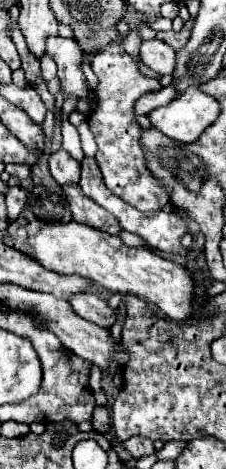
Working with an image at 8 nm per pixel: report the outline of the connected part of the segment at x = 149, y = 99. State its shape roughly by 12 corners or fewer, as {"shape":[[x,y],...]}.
{"shape":[[174,83],[136,101],[136,115],[168,105],[176,97]]}

